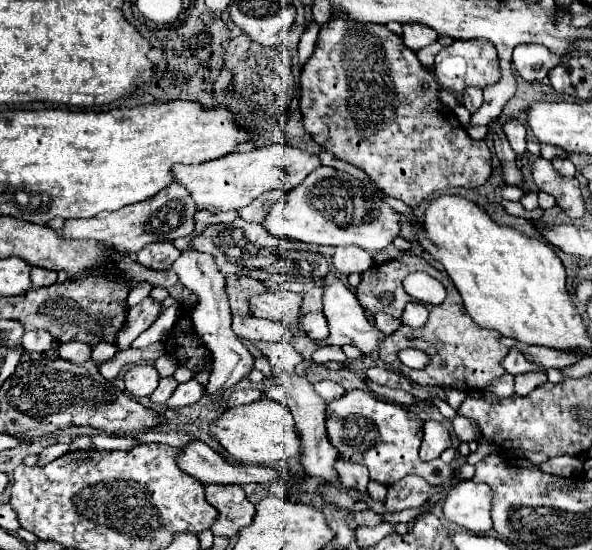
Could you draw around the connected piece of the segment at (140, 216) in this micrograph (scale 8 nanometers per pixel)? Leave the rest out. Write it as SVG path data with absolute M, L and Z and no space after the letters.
M171 184L169 188L161 190L157 196L145 200L145 202L137 202L131 204L129 208L121 208L117 212L101 212L93 218L75 218L75 220L67 220L65 228L61 230L61 236L65 238L89 238L89 240L97 240L109 246L115 246L121 252L139 252L143 246L151 244L151 242L161 242L161 240L169 240L173 242L175 238L181 236L189 236L195 228L195 212L197 206L193 202L193 198L189 196L189 192L181 186L181 184Z

